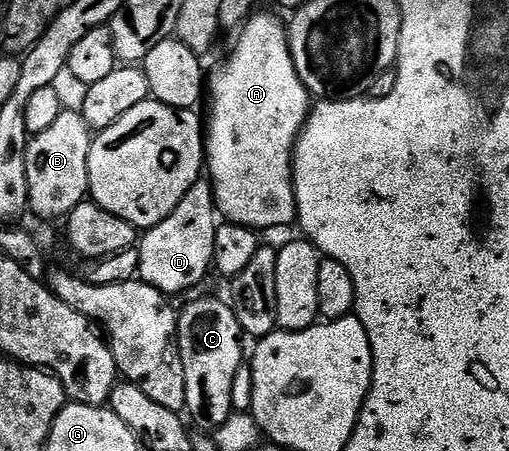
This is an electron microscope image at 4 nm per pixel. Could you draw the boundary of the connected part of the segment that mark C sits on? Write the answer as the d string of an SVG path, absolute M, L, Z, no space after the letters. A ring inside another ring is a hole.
M200 297L192 301L183 310L179 310L176 318L176 346L180 352L180 362L186 375L186 403L184 408L187 416L192 416L192 421L200 429L214 431L226 423L234 412L230 399L233 390L234 375L242 368L246 361L244 345L240 342L242 330L238 319L234 315L231 304L227 300L219 301L216 297Z

